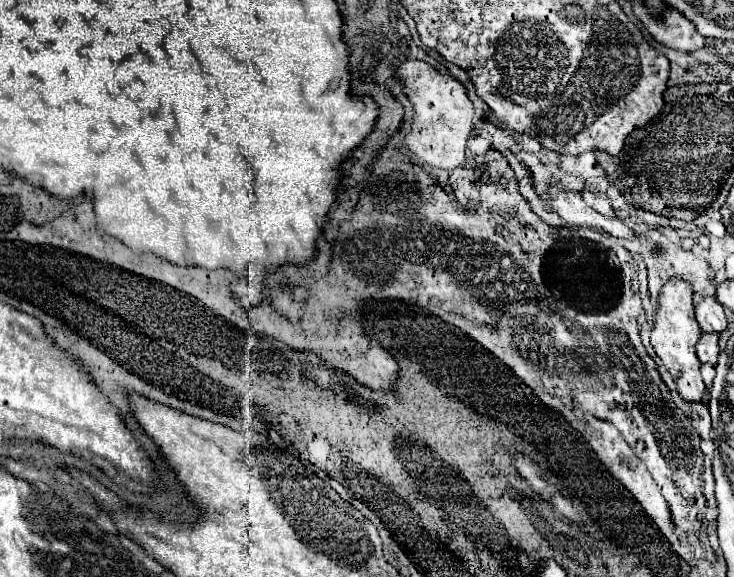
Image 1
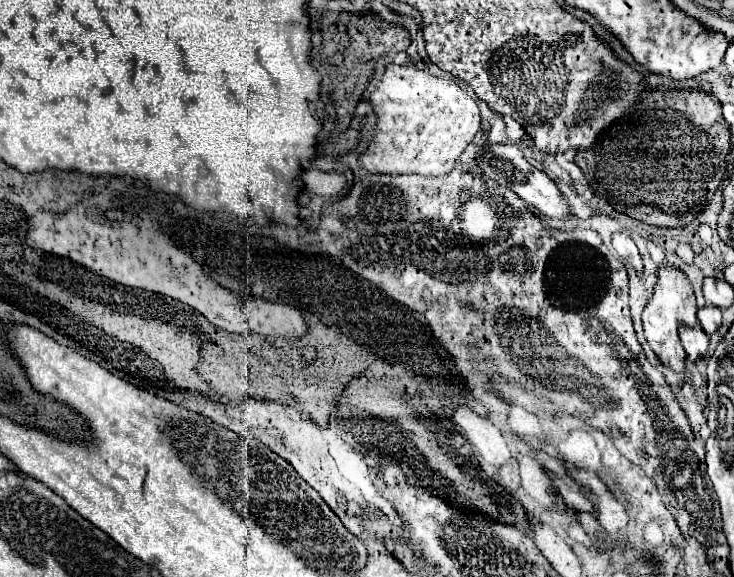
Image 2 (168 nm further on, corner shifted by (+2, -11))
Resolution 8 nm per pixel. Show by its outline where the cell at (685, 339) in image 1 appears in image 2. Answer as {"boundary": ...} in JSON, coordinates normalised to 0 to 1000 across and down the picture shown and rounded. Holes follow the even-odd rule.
{"boundary":[[[905,454],[896,468],[896,485],[894,485],[894,496],[891,496],[891,510],[888,510],[883,530],[875,541],[875,562],[877,562],[877,582],[886,596],[886,603],[894,610],[899,627],[905,634],[913,634],[916,641],[932,641],[932,627],[935,627],[932,603],[924,589],[924,562],[926,558],[951,562],[946,503],[940,496],[940,485],[935,482],[935,475],[926,464]]]}

